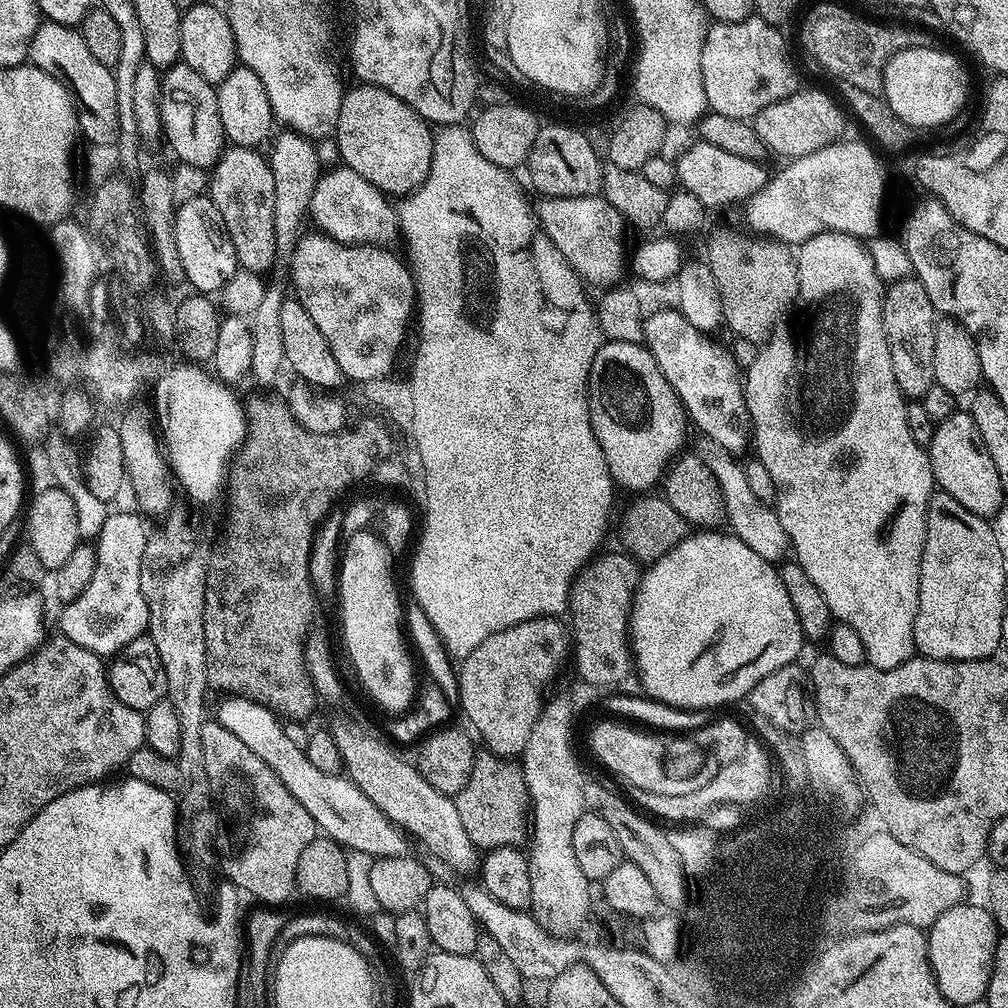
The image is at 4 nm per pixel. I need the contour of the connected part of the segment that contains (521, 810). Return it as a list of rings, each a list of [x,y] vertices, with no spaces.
[[[484,750],[477,755],[470,782],[454,797],[458,815],[462,817],[462,830],[470,834],[470,842],[477,849],[487,850],[525,843],[530,832],[530,801],[524,773],[519,763],[503,756],[493,756]]]

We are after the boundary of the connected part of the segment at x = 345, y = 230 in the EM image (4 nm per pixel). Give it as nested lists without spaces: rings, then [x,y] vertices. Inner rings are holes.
[[[345,164],[327,169],[320,177],[312,194],[309,219],[319,227],[323,235],[340,244],[387,247],[402,232],[399,211],[383,192],[366,181],[357,171]]]

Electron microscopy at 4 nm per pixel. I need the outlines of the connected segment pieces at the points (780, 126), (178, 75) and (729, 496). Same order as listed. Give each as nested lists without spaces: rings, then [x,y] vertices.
[[[803,88],[766,106],[766,110],[762,110],[754,118],[754,127],[761,145],[767,151],[769,148],[784,156],[783,158],[809,156],[814,154],[814,150],[822,150],[828,144],[837,143],[842,136],[840,131],[844,128],[845,113],[841,105],[836,105],[826,93],[819,92],[816,88]]]
[[[177,62],[163,69],[160,77],[160,127],[168,139],[176,160],[181,164],[211,170],[220,161],[226,147],[222,118],[218,118],[216,88],[202,74],[194,74],[190,66]]]
[[[702,436],[699,439],[694,445],[694,451],[696,456],[709,467],[715,481],[718,482],[722,492],[725,521],[730,524],[731,533],[766,561],[779,563],[787,553],[789,543],[788,535],[782,529],[781,519],[778,518],[775,509],[771,505],[761,502],[753,493],[749,487],[744,467],[737,462],[739,459],[735,453],[726,450],[724,446],[718,445],[718,442],[714,442],[708,437]]]

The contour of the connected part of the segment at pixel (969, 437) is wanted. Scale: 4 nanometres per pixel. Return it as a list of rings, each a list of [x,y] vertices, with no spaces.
[[[957,410],[950,414],[950,418],[939,421],[935,425],[933,438],[926,451],[930,458],[935,487],[950,494],[954,502],[966,506],[970,514],[992,518],[992,515],[1003,506],[1006,490],[990,458],[990,450],[986,450],[986,442],[982,442],[982,434],[978,432],[978,426],[974,426],[971,411]]]

